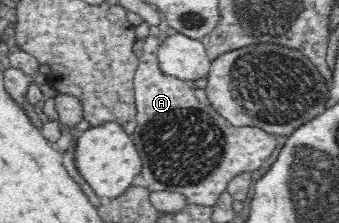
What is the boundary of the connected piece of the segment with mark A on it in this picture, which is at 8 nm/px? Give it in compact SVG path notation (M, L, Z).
M153 34L144 39L143 55L138 59L133 82L134 99L139 115L136 129L131 133L135 147L143 162L141 177L153 191L171 191L184 194L191 204L215 206L223 194L228 193L230 181L239 174L255 171L271 157L278 147L278 139L257 127L233 127L219 115L211 104L197 100L193 84L177 78L168 78L158 67L158 50L161 42Z

